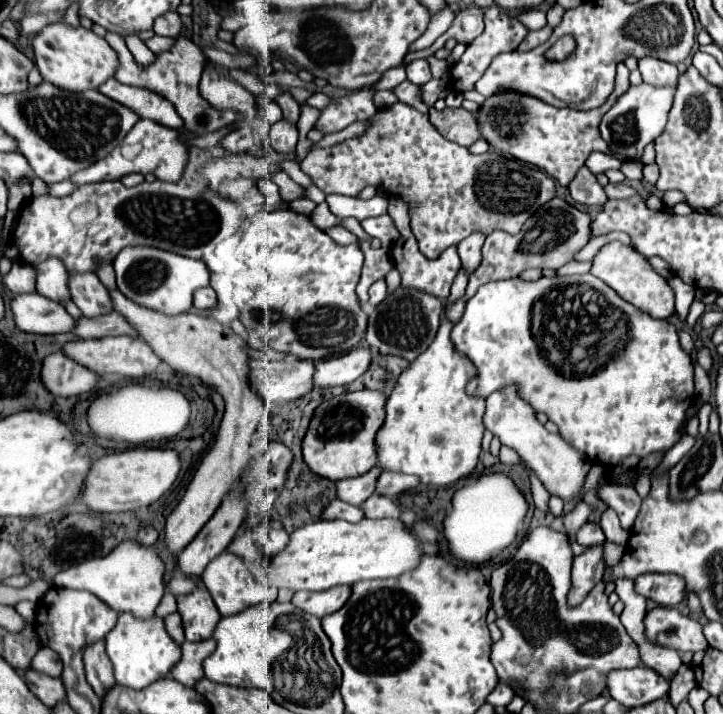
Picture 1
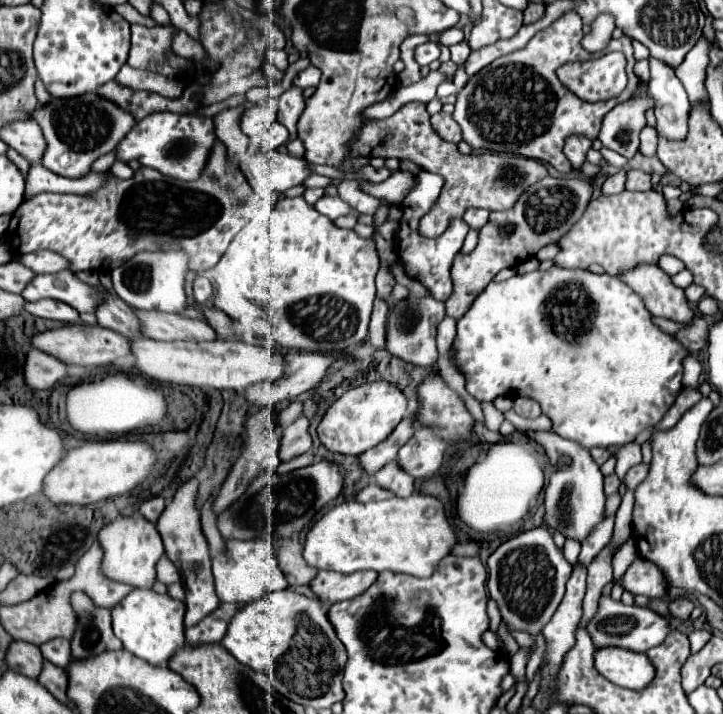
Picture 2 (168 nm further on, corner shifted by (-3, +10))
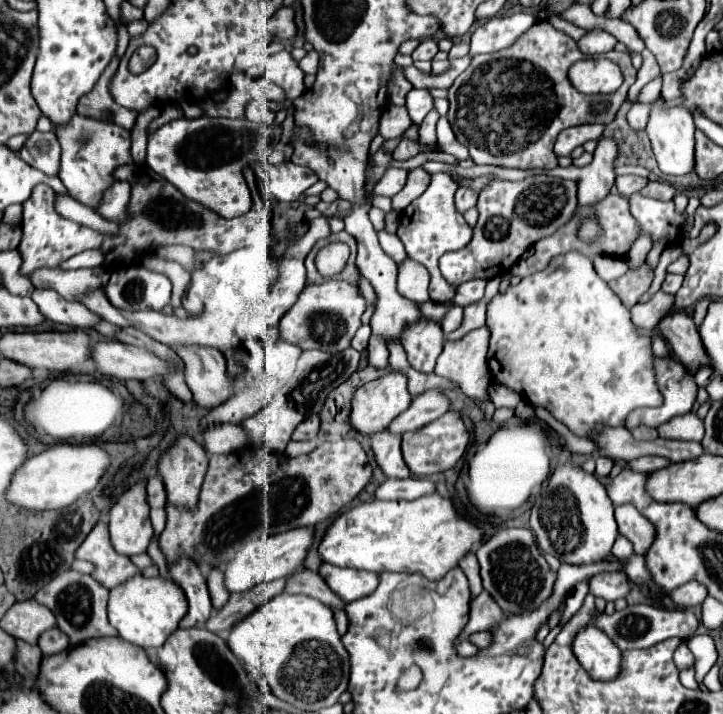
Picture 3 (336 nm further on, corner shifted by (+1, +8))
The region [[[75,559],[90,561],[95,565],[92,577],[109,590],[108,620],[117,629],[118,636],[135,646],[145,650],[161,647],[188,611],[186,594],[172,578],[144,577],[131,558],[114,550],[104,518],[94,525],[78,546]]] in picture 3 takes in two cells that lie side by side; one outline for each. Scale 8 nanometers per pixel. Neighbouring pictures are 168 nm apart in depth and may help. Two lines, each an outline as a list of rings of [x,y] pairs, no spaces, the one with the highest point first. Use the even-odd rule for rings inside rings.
[[[101,519],[75,552],[75,559],[90,561],[95,565],[92,577],[108,590],[138,574],[139,569],[131,558],[117,553],[109,537],[106,519]]]
[[[138,572],[133,578],[109,590],[107,615],[110,624],[122,639],[145,650],[161,647],[187,611],[186,594],[172,578],[144,577],[142,572]]]

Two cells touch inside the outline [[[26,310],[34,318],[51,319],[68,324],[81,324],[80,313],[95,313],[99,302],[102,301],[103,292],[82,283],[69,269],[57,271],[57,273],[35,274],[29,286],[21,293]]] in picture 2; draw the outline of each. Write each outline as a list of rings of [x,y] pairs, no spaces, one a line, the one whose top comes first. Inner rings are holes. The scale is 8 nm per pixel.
[[[69,269],[57,273],[35,274],[29,286],[21,293],[25,301],[38,301],[40,299],[54,299],[68,303],[80,313],[95,313],[99,302],[102,301],[103,292],[82,283]]]
[[[40,299],[38,301],[25,301],[23,310],[34,318],[51,319],[68,324],[81,324],[80,312],[68,303],[54,299]]]

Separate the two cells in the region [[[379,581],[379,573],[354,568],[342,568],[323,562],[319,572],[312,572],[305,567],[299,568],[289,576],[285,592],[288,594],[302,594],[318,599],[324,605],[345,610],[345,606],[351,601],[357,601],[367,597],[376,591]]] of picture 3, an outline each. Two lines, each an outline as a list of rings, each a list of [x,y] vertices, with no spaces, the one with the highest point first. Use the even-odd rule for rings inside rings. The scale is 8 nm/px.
[[[323,562],[320,577],[346,604],[367,597],[376,591],[379,573],[354,568],[342,568]]]
[[[305,567],[299,568],[289,576],[285,592],[288,594],[308,595],[308,597],[318,599],[324,605],[335,609],[345,610],[347,605],[328,587],[326,581],[320,577],[320,574]]]

